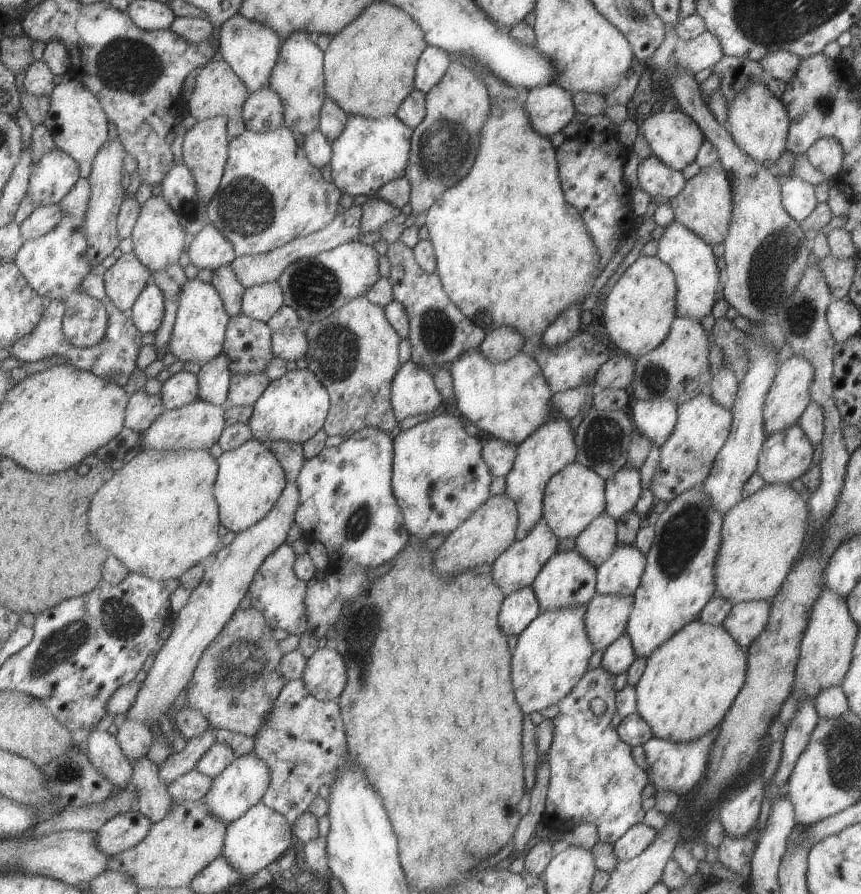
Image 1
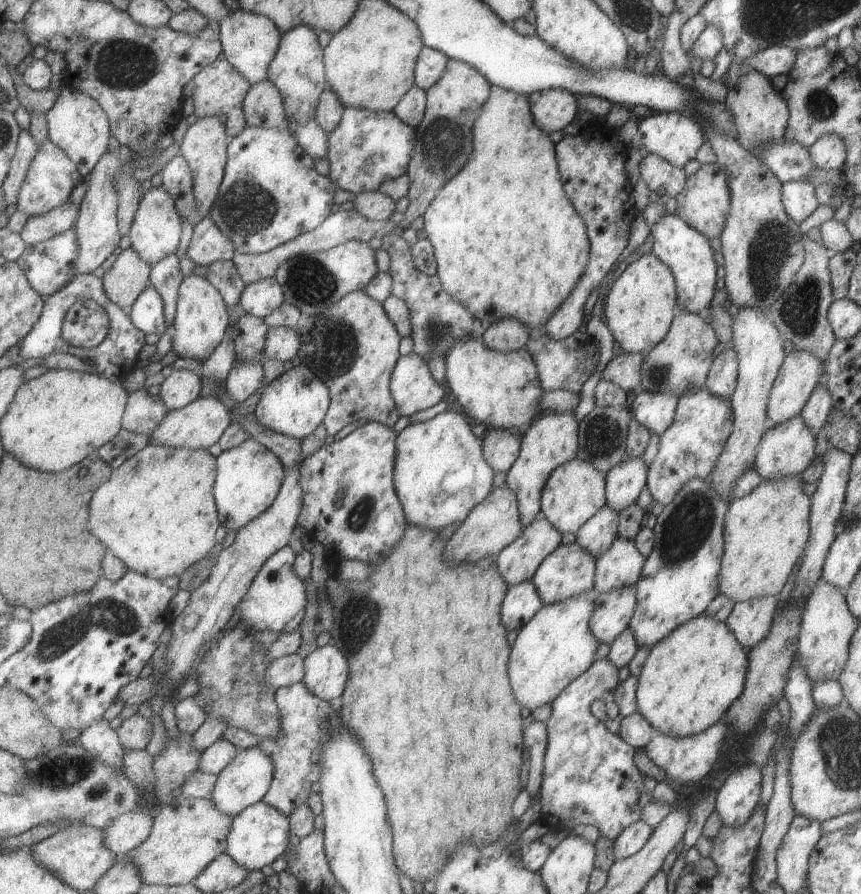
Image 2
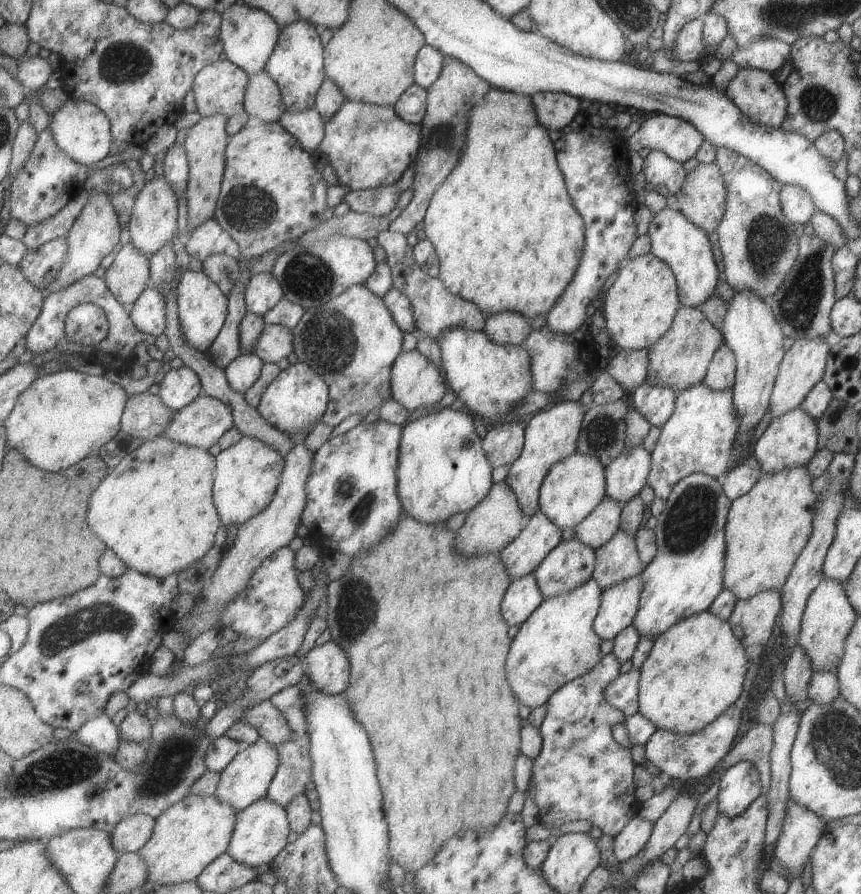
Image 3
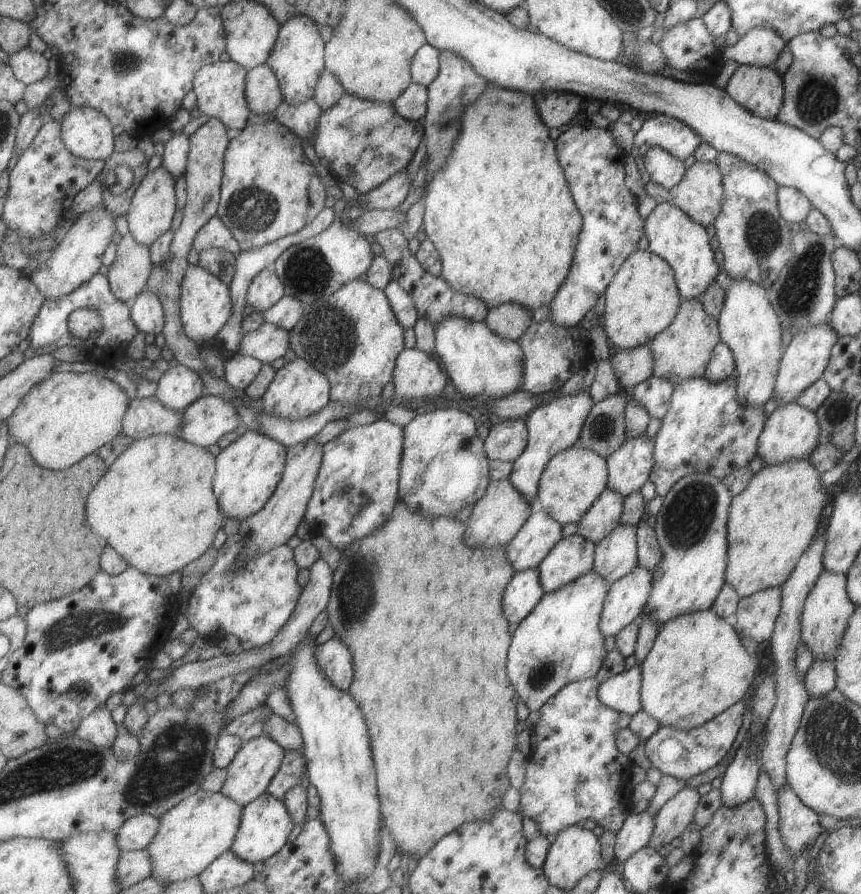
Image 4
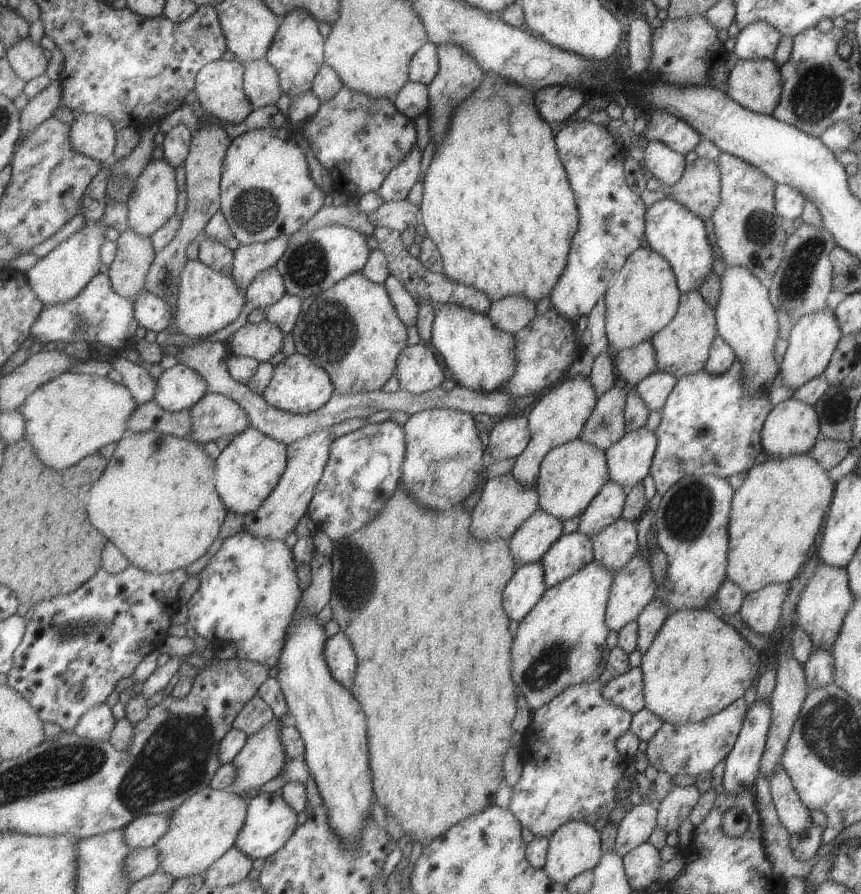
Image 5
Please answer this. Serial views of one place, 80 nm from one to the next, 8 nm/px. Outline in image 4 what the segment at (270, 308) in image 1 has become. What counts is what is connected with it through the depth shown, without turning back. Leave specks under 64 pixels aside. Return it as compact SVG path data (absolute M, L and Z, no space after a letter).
M271 268L261 269L249 283L246 304L262 313L273 306L284 295L281 281Z

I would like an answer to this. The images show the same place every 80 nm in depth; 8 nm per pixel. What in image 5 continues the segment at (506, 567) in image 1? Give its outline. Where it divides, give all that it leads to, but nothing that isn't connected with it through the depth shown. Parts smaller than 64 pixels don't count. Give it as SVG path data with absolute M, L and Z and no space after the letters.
M536 509L508 541L511 557L519 564L540 562L543 554L562 536L562 521Z

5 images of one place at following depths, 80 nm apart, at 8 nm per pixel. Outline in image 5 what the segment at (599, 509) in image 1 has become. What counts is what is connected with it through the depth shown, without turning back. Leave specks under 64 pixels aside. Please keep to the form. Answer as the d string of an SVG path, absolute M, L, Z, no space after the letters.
M580 437L569 440L556 448L551 448L539 464L534 485L538 495L538 507L561 521L575 518L585 511L589 502L607 480L608 471L604 451L581 440Z

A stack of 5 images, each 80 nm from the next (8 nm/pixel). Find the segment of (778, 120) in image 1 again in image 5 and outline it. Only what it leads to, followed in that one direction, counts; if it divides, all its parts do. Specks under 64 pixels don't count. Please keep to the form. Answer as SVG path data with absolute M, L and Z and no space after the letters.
M737 58L729 72L725 94L750 112L770 116L779 101L781 82L772 60Z

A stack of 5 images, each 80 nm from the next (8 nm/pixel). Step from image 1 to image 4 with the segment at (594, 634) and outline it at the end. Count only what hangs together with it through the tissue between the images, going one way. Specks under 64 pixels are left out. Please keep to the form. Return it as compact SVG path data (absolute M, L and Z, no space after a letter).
M637 564L625 576L612 582L606 590L598 629L605 636L615 636L627 623L637 618L646 604L651 586L651 573L646 567Z

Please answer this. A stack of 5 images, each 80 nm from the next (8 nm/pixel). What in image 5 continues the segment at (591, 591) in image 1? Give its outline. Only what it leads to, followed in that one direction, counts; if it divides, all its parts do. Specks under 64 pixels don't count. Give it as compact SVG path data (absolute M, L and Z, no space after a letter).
M581 532L562 536L543 554L543 583L546 588L558 584L593 561L591 540Z

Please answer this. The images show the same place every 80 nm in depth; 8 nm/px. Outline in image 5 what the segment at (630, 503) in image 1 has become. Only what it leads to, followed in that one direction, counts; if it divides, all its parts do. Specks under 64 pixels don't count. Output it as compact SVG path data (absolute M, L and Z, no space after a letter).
M643 426L625 432L604 451L608 480L628 490L643 481L657 445L654 432Z

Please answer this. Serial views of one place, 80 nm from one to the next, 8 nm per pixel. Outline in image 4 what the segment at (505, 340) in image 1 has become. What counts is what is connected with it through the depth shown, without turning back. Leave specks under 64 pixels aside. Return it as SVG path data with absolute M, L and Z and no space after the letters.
M503 303L487 311L484 323L498 337L518 341L532 321L532 313L522 306Z

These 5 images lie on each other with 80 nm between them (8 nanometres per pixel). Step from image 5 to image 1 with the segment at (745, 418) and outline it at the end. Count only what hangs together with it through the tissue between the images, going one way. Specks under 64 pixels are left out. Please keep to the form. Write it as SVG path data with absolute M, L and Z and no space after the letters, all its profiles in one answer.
M705 392L676 406L676 424L659 448L659 464L648 488L655 500L668 503L707 478L716 454L730 432L731 422L731 410L713 402Z

